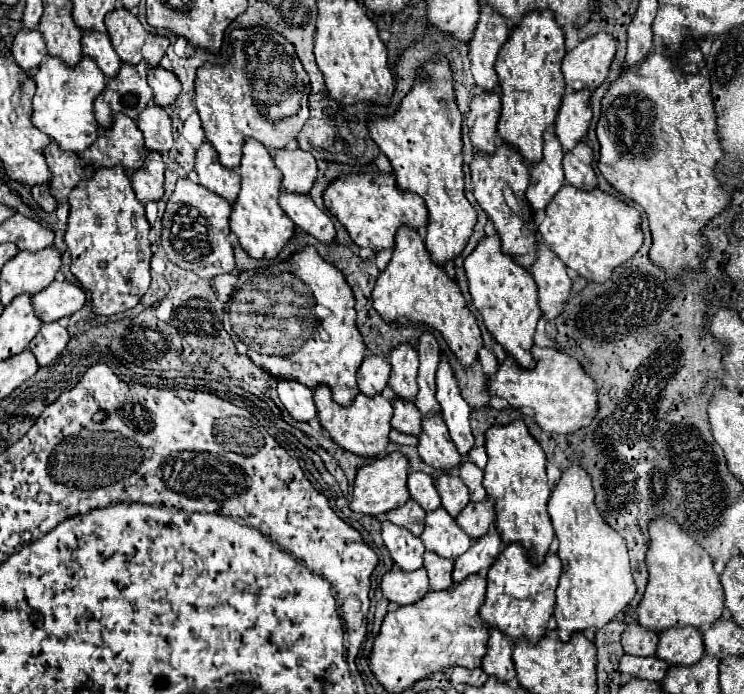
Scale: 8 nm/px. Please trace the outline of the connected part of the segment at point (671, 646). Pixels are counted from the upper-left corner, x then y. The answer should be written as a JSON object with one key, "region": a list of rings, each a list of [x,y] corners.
{"region":[[[673,627],[659,635],[657,657],[667,661],[671,667],[691,667],[703,657],[703,637],[701,631],[693,627]]]}

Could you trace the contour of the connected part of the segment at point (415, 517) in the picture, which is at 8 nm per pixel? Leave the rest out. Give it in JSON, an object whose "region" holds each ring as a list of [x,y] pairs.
{"region":[[[409,499],[405,505],[385,515],[385,519],[389,519],[393,525],[409,529],[415,537],[419,537],[423,531],[423,517],[425,517],[425,511],[413,499]]]}

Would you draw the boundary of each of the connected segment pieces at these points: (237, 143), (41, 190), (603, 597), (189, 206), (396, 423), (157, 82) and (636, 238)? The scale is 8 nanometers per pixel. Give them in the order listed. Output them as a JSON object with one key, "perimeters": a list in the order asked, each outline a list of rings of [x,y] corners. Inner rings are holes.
{"perimeters":[[[[251,27],[247,31],[241,31],[241,37],[245,37],[245,65],[203,65],[197,71],[195,79],[195,109],[201,115],[201,123],[205,129],[207,141],[217,149],[219,161],[227,169],[235,169],[241,161],[241,147],[245,139],[257,139],[263,143],[269,151],[277,151],[287,147],[301,131],[305,121],[309,119],[309,75],[305,73],[301,61],[297,59],[297,53],[293,45],[281,37],[275,31],[269,29],[257,29]]],[[[35,185],[31,189],[31,195],[35,197],[35,203],[41,205],[47,213],[53,213],[57,209],[57,201],[49,193],[49,185]]],[[[579,465],[563,471],[561,483],[551,493],[547,511],[559,539],[559,559],[563,563],[555,603],[557,635],[567,643],[573,633],[583,633],[585,629],[597,631],[611,623],[635,597],[637,587],[631,577],[625,541],[603,521],[593,503],[591,479]]],[[[187,177],[179,179],[163,215],[161,245],[167,257],[181,269],[189,269],[203,279],[213,279],[215,275],[231,273],[235,269],[235,257],[233,247],[227,241],[227,235],[231,233],[229,217],[231,205],[223,197],[203,189],[203,185],[197,185]]],[[[393,399],[393,419],[391,419],[391,425],[393,429],[397,429],[399,433],[405,433],[405,435],[413,435],[413,437],[419,437],[421,435],[421,413],[419,409],[409,403],[409,401],[401,401],[401,399]]],[[[151,67],[147,73],[147,81],[153,89],[153,103],[159,107],[173,105],[181,93],[179,79],[161,67]]],[[[563,185],[545,209],[545,217],[537,231],[545,245],[579,277],[591,283],[603,283],[611,273],[629,261],[643,245],[643,233],[637,233],[641,215],[613,195],[599,189],[583,191],[573,185]]]]}

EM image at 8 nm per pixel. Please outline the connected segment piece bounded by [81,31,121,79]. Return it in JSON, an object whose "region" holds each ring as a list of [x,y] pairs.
{"region":[[[97,31],[83,33],[81,49],[83,49],[85,57],[91,57],[97,63],[97,67],[103,71],[103,75],[107,79],[111,79],[119,73],[121,61],[117,57],[117,53],[111,49],[111,41],[109,41],[107,33],[97,33]]]}

